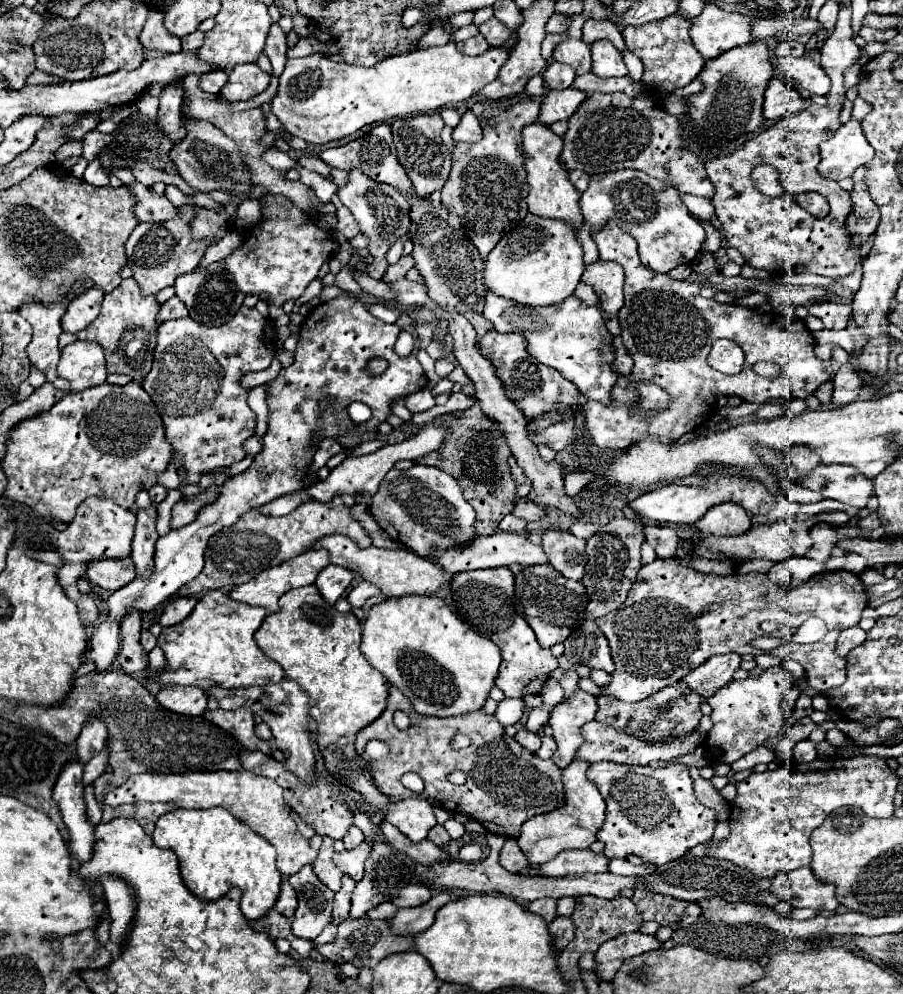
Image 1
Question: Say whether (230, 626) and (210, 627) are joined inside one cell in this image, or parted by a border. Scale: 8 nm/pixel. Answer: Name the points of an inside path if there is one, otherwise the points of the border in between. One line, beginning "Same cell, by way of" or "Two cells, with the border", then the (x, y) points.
Same cell, by way of (224, 624)

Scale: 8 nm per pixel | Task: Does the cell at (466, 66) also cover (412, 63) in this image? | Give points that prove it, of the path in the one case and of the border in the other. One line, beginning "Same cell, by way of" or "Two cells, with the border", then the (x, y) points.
Same cell, by way of (438, 62)

